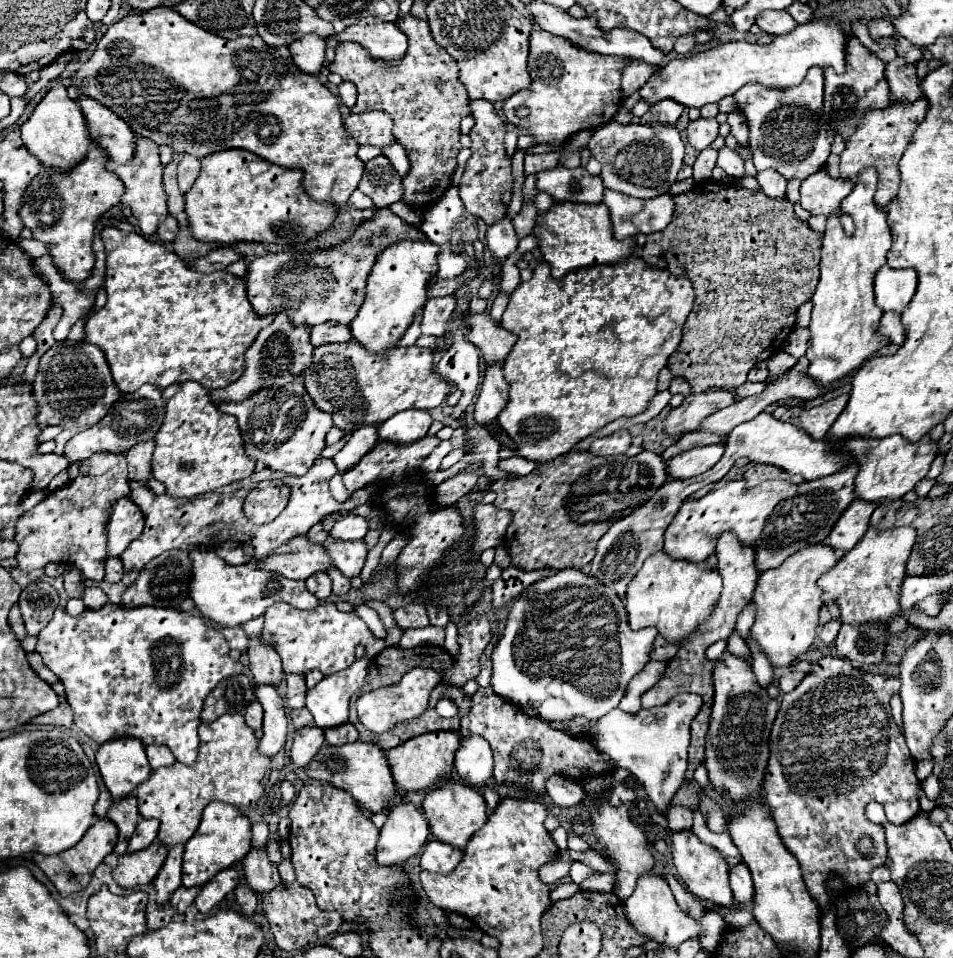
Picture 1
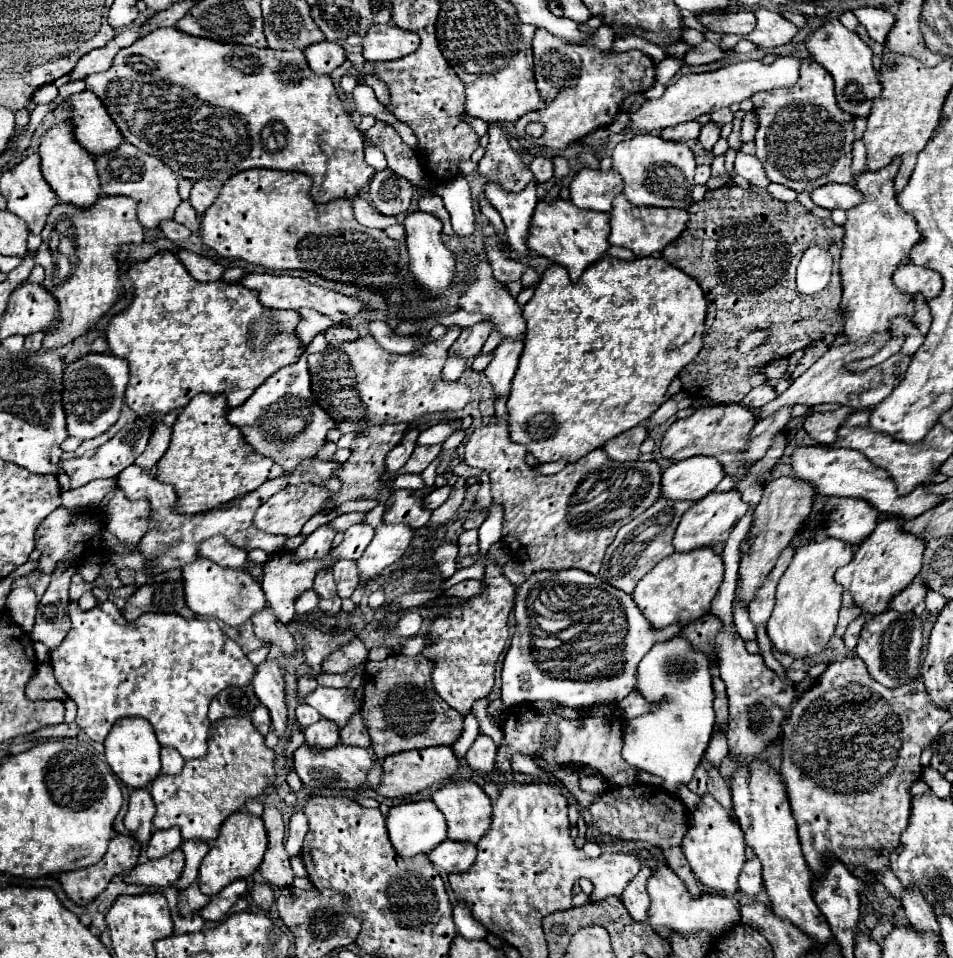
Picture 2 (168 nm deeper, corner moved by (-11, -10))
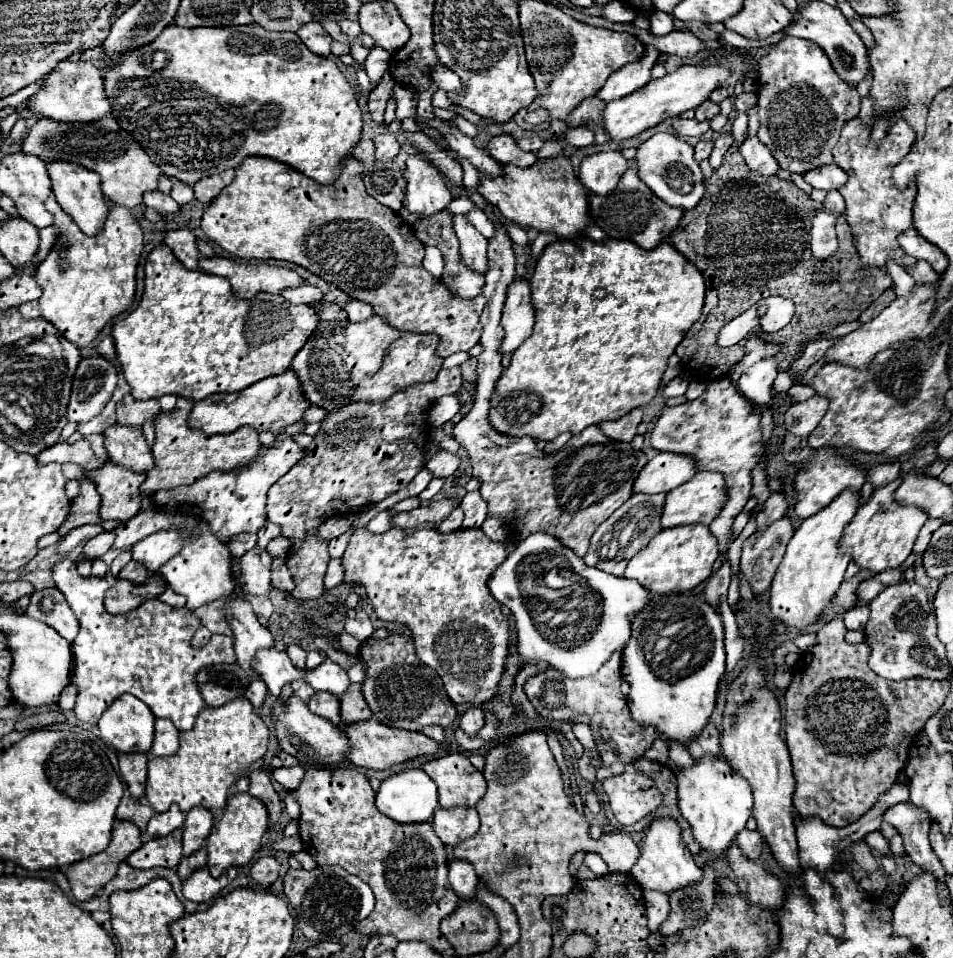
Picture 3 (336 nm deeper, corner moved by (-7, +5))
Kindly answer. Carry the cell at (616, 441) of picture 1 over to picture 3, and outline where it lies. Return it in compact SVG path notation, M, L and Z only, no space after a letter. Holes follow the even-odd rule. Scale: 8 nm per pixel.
M632 409L630 413L626 413L624 417L620 417L616 421L600 423L600 429L602 429L602 433L606 437L630 443L636 437L636 427L640 425L640 421L642 421L642 411L640 409Z

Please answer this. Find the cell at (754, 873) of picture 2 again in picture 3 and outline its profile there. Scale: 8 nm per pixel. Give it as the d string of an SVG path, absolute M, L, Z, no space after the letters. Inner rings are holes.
M750 829L740 831L740 833L738 833L738 837L736 837L736 843L738 843L740 851L742 851L750 861L754 861L754 859L762 853L762 845L764 845L764 843L762 843L760 833L750 831Z

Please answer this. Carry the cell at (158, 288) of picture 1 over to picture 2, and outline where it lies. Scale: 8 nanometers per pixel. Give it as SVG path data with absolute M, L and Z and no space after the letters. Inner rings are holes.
M158 252L156 256L136 262L128 270L134 282L136 296L132 304L112 318L106 340L110 352L124 358L130 366L130 382L126 388L126 404L138 414L168 414L184 408L196 394L222 394L228 408L244 404L254 390L274 372L288 364L296 364L304 352L304 344L296 338L300 314L296 310L270 310L258 300L258 294L242 284L196 282L172 252Z

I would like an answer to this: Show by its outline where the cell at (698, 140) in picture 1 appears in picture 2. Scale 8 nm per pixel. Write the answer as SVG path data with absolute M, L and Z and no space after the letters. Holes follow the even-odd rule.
M708 122L708 124L704 124L702 126L702 130L700 130L700 138L698 138L698 142L706 148L706 150L712 150L712 146L716 144L716 140L720 138L720 124L716 124L716 122Z

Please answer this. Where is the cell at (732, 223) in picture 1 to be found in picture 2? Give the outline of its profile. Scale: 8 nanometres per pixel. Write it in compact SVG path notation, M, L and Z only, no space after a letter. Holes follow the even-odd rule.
M728 182L726 186L716 190L708 190L702 202L694 202L692 208L688 208L688 214L690 220L684 232L672 244L668 244L668 248L664 248L662 258L692 276L700 284L708 302L704 346L698 356L678 374L690 394L706 396L718 404L740 402L754 386L764 382L764 376L758 374L756 368L764 366L770 360L790 356L796 350L804 350L812 342L824 340L824 336L828 334L836 336L844 332L844 322L840 318L840 250L844 228L836 226L832 218L816 218L798 200L780 202L772 198L768 190L744 190L734 182ZM812 244L830 250L830 254L834 256L834 274L828 288L824 288L816 296L806 296L794 290L794 272L804 250ZM758 328L768 328L768 332L772 334L770 340L750 352L738 352L738 340Z

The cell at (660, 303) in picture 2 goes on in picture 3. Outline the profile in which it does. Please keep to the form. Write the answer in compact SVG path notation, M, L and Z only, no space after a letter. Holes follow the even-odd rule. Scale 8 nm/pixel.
M582 239L580 243L574 241L554 241L550 243L542 255L536 261L534 273L530 277L530 289L532 289L532 305L536 309L536 323L532 335L512 353L512 365L504 371L504 375L498 379L498 397L492 399L490 407L490 423L494 425L496 431L504 435L528 435L532 439L542 439L542 441L552 441L560 433L582 433L590 425L598 425L602 421L610 419L620 419L628 411L646 405L652 401L656 395L662 375L666 371L668 357L674 353L678 343L686 337L690 327L698 321L702 315L702 305L704 305L704 279L700 271L686 259L682 257L668 241L662 241L656 249L644 251L632 241L626 239L606 239L606 241L592 241L592 239Z

